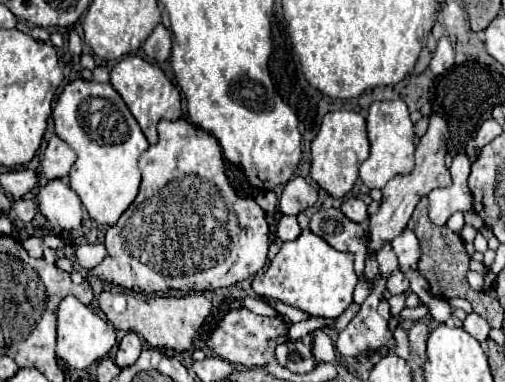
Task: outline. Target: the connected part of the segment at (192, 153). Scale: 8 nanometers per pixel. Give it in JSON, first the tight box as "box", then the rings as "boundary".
{"box":[91,118,271,292],"boundary":[[[183,118],[161,120],[157,130],[159,142],[139,156],[139,170],[143,174],[139,194],[119,222],[107,230],[107,258],[91,274],[103,282],[141,292],[163,292],[167,288],[205,292],[255,278],[265,268],[269,252],[271,232],[263,208],[253,198],[241,198],[233,190],[225,176],[221,146],[213,134]]]}

